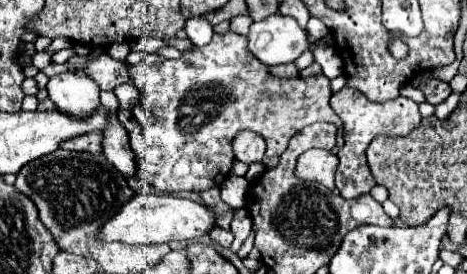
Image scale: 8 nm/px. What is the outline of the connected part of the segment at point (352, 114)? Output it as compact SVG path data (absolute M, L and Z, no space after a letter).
M344 86L340 92L334 92L330 98L330 106L334 108L334 112L340 116L342 126L344 126L344 148L338 150L338 170L336 170L336 188L340 190L340 194L344 198L356 198L360 194L370 192L370 188L374 186L374 178L372 172L366 164L366 148L368 144L376 138L376 136L406 136L410 134L422 120L420 112L418 112L418 104L410 98L396 98L392 102L384 102L384 104L376 104L370 102L360 90L348 88Z

